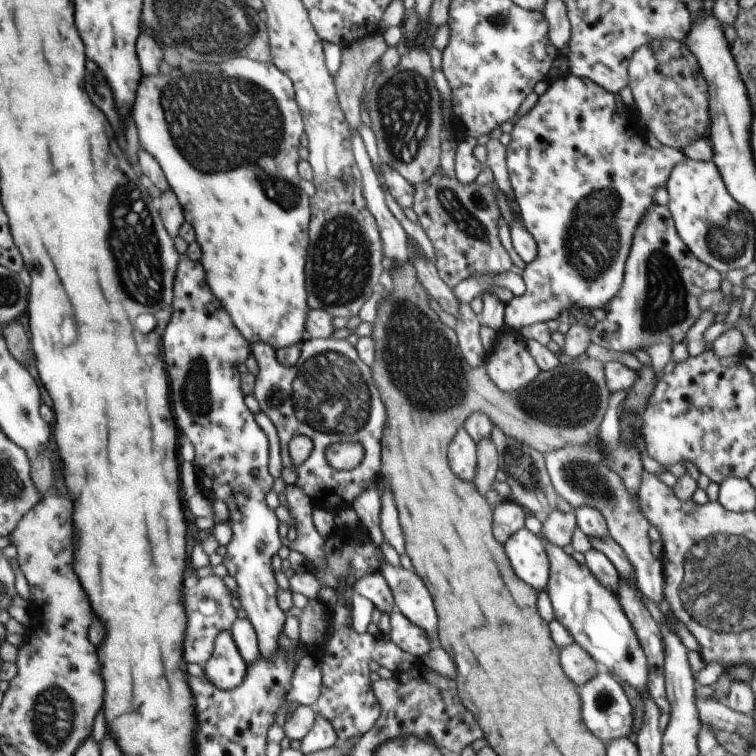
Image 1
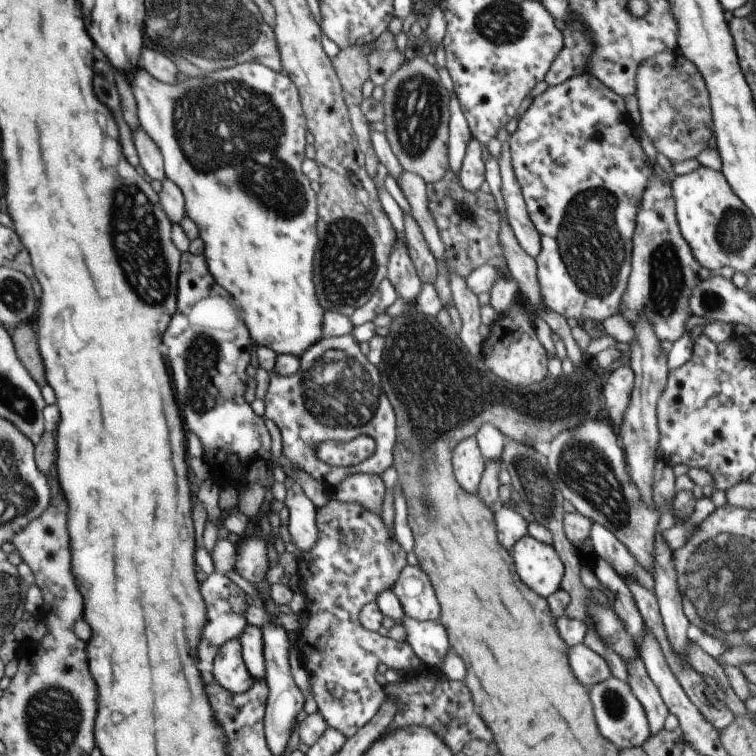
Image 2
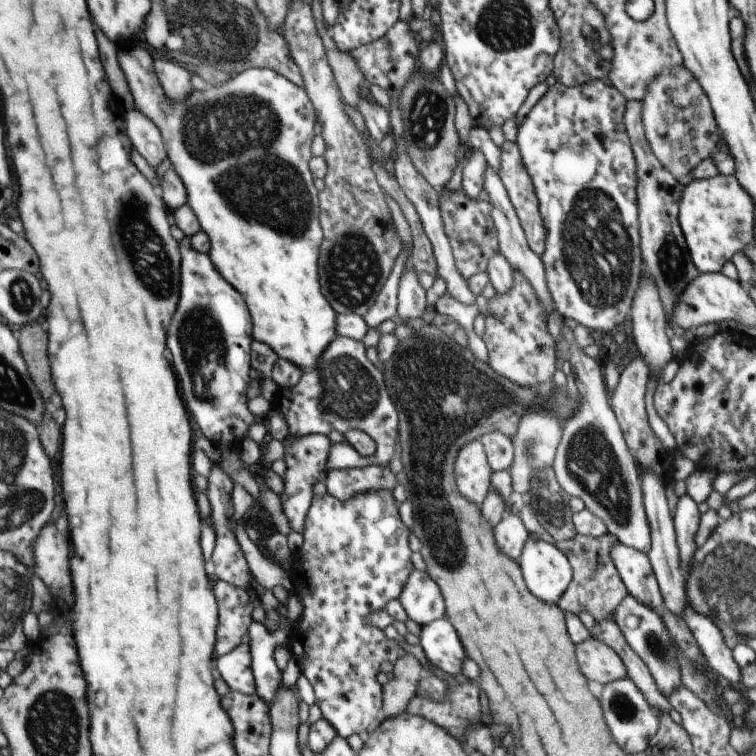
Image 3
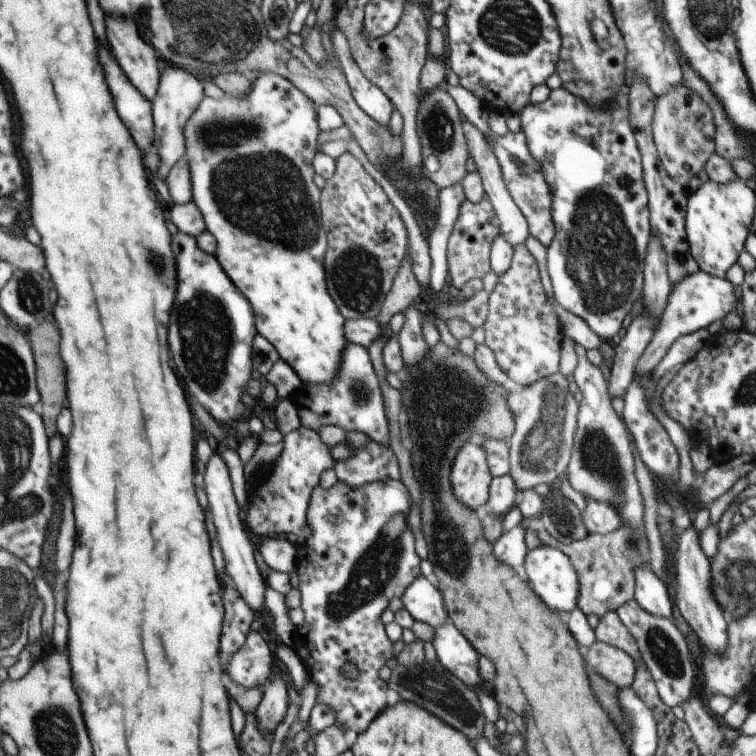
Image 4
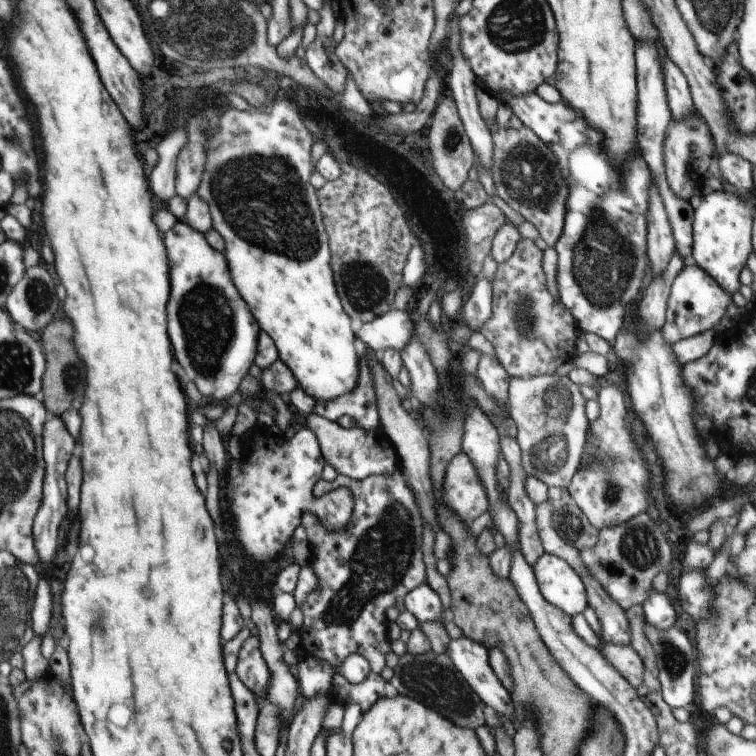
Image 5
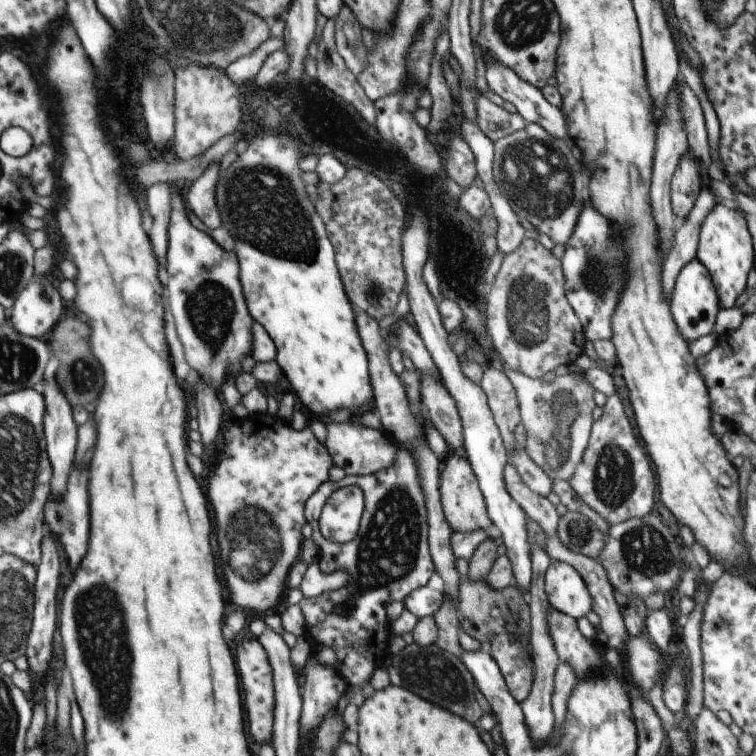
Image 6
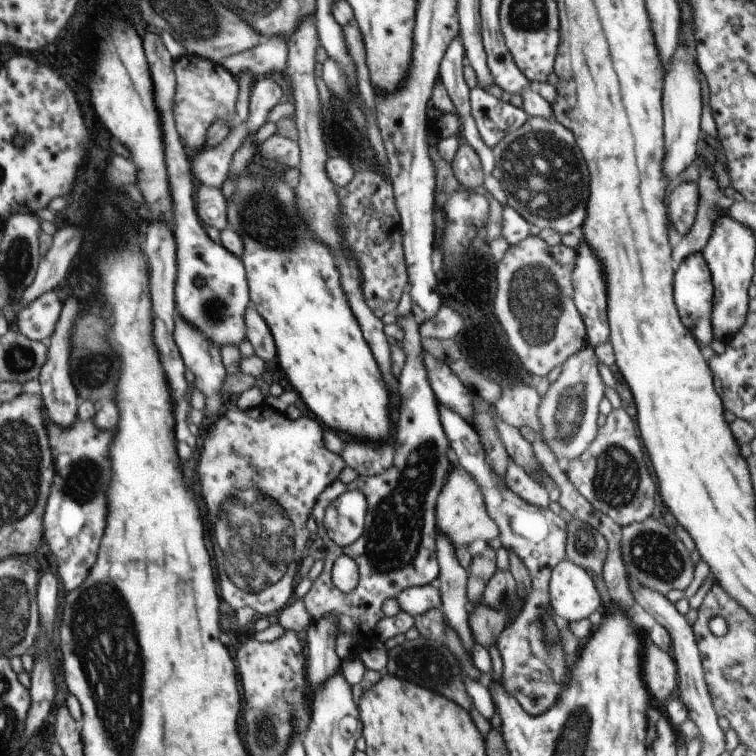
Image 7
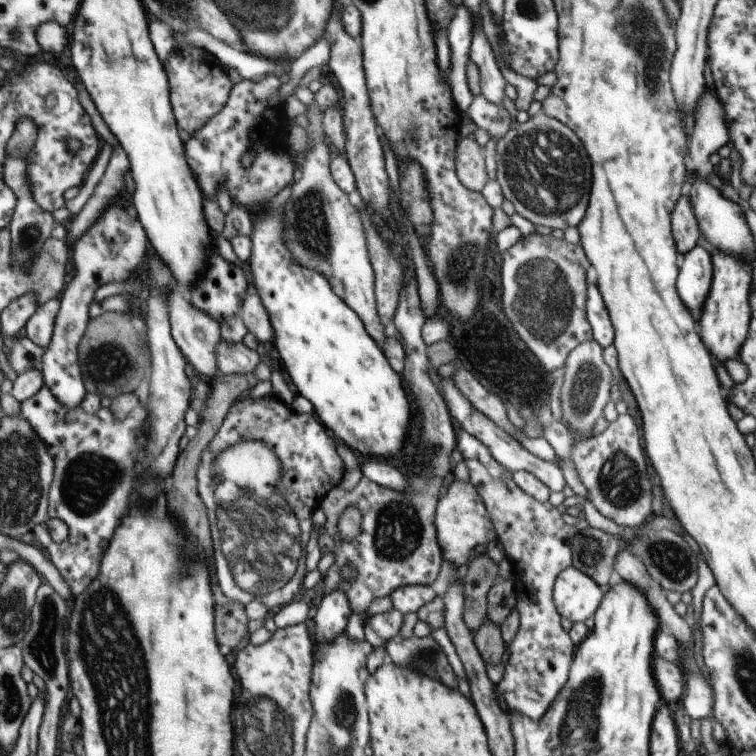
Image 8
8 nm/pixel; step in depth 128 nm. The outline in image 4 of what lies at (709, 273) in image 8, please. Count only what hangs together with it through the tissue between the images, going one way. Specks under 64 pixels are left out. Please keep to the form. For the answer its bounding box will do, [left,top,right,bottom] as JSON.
[622,270,738,482]

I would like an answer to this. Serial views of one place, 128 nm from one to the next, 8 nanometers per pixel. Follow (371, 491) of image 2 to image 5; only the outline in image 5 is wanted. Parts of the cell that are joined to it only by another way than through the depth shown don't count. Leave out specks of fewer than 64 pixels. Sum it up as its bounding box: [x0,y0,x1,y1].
[303,413,400,480]

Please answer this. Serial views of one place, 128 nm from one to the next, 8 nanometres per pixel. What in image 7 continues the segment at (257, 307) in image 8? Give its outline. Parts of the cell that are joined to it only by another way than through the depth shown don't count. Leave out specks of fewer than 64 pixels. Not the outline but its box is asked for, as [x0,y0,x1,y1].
[245,302,277,365]

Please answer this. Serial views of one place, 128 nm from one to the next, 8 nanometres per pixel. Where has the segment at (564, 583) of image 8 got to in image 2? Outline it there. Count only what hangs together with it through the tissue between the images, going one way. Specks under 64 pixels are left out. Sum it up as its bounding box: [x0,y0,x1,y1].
[512,534,565,598]

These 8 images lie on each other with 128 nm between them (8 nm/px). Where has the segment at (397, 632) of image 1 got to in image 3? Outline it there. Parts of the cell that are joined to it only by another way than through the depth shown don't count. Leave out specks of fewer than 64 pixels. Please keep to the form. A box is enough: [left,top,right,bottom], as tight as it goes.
[419,618,466,677]

